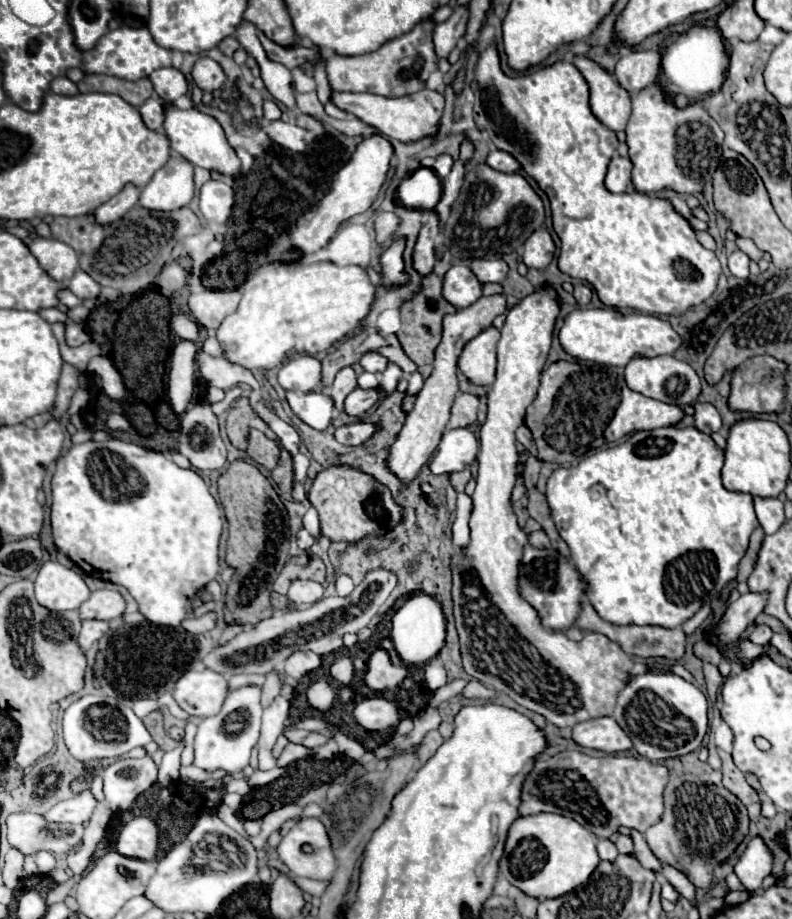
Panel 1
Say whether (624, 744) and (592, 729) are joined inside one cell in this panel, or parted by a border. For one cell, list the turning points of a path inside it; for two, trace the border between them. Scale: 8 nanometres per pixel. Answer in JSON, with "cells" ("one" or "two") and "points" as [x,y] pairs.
{"cells":"one","points":[[623,738]]}

